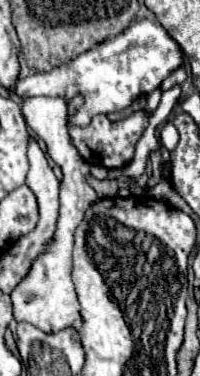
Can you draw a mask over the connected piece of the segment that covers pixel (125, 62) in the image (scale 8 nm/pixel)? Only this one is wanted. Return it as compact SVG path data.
M136 19L132 21L120 35L102 41L100 45L76 55L74 59L54 67L48 73L34 73L26 79L20 79L16 85L18 97L32 97L32 95L48 95L48 97L62 97L66 103L72 97L80 95L84 101L80 109L72 115L68 113L68 125L86 127L90 119L98 113L114 113L122 111L132 105L134 99L140 95L152 93L172 71L184 65L184 51L182 47L166 33L166 29L152 19Z

